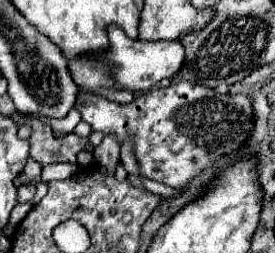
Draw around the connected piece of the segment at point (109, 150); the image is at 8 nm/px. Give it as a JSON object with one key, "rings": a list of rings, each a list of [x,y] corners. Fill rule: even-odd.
{"rings":[[[106,135],[104,141],[94,149],[94,159],[98,161],[98,165],[110,167],[110,171],[114,171],[114,167],[120,161],[120,143],[118,143],[118,139],[114,139],[114,135]]]}

